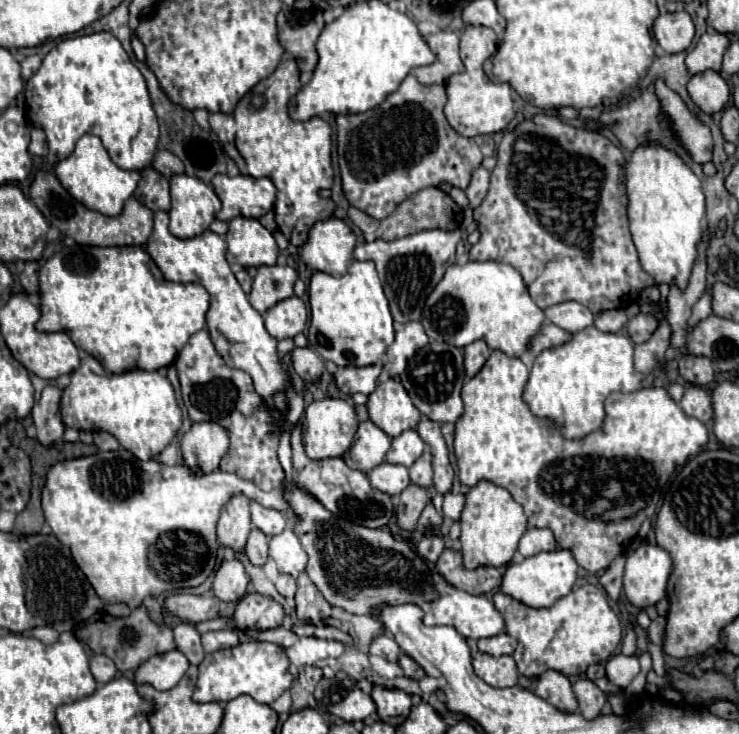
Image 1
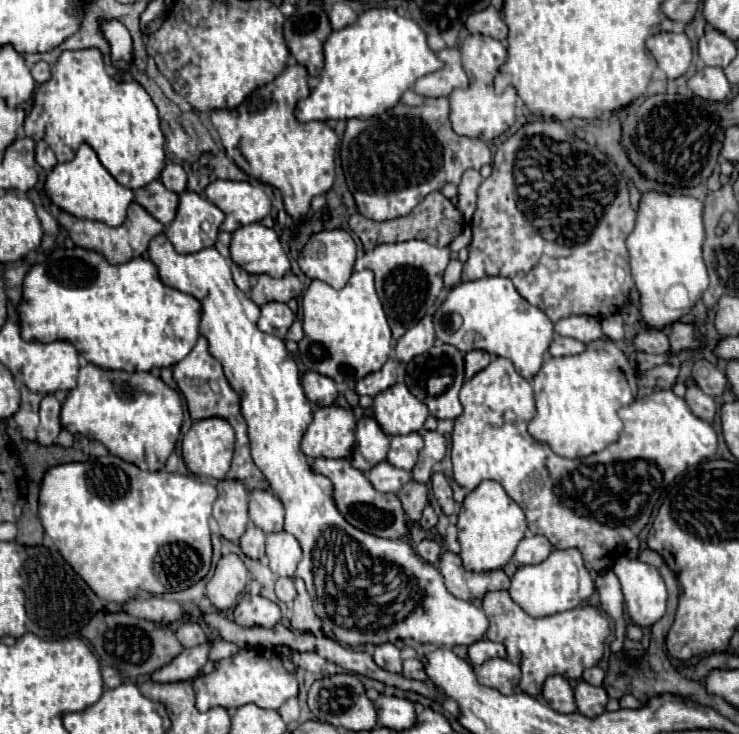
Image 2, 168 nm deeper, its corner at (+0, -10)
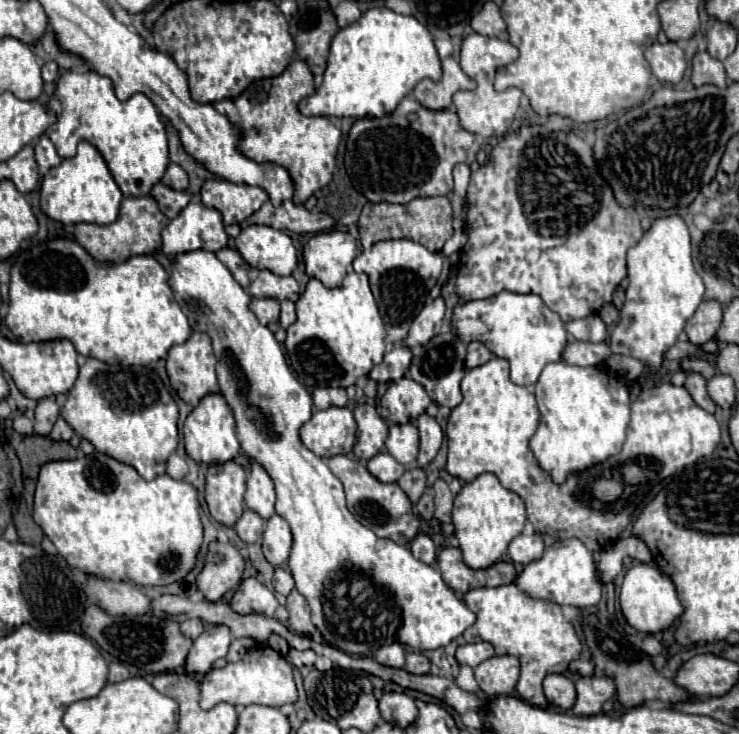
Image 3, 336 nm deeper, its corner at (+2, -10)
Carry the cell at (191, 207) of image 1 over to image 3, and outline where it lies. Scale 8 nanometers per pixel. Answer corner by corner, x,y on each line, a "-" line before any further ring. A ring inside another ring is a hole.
188,203
188,207
172,219
162,231
162,251
168,259
194,249
220,251
228,245
222,215
202,203

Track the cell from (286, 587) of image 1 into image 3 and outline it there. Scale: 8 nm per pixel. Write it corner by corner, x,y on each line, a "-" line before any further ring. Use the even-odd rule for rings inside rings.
276,567
276,571
274,571
274,579
272,579
272,585
274,585
274,589
276,589
278,593
288,595
288,593
294,589
294,579
292,579
292,575
290,575
284,567

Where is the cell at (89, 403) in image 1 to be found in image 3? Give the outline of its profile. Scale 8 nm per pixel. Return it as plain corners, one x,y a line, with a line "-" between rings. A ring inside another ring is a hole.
88,359
80,367
76,385
70,389
68,399
60,411
68,425
84,439
88,439
96,451
114,457
120,463
132,465
140,477
154,479
164,473
168,457
178,447
178,405
164,387
162,379
150,367
126,367
126,365
108,365
98,359

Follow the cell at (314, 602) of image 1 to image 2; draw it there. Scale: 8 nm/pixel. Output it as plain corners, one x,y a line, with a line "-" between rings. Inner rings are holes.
296,577
294,585
296,585
298,595
296,595
294,605
292,605
292,611
294,611
294,617
290,619
292,627
296,631
310,631
314,635
322,635
322,621
312,609
312,599
304,587
304,581
300,577

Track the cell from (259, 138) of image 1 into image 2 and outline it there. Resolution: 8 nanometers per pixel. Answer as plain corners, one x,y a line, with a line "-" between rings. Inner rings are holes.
300,65
286,67
272,83
256,89
244,103
236,109
238,113
238,129
242,133
240,137
240,151
250,163
250,175
258,179
260,183
266,183
270,187
276,187
282,195
284,209
292,217
294,223
302,223
310,211
310,201
316,195
324,195
332,183
334,183
334,155
338,137
336,133
324,123
324,121
312,121
312,123
298,123
294,119
294,107
300,97
308,97
308,73

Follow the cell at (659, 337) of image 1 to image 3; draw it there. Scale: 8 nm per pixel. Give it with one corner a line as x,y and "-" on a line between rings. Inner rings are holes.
704,301
696,315
688,321
686,333
694,345
702,345
716,335
722,323
722,305
718,301

